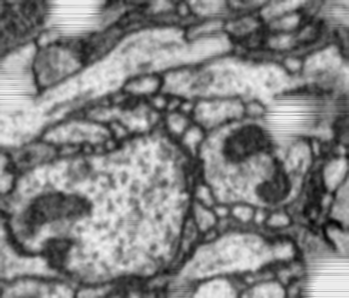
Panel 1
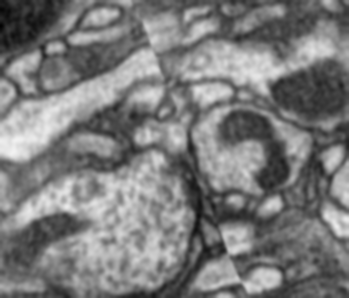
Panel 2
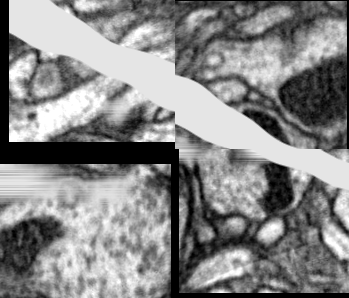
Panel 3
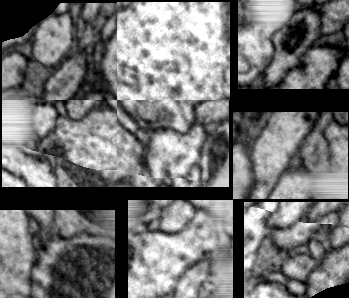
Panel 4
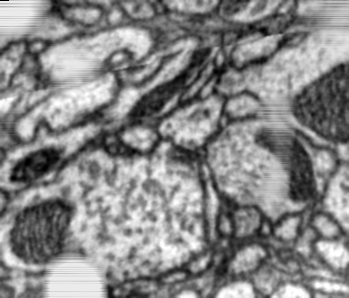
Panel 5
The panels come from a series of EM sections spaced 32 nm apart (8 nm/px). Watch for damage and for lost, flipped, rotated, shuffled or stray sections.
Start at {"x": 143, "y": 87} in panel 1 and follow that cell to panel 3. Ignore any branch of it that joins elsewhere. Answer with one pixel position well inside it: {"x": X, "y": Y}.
{"x": 131, "y": 111}

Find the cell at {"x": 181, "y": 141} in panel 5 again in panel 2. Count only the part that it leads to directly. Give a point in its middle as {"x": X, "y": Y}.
{"x": 172, "y": 136}

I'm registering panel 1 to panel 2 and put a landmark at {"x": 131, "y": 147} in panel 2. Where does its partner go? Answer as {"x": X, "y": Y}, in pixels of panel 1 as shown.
{"x": 126, "y": 135}

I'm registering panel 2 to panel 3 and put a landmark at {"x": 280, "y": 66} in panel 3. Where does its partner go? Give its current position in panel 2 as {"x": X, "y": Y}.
{"x": 271, "y": 65}

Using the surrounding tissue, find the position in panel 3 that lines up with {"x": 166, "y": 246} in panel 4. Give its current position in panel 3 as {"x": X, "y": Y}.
{"x": 254, "y": 71}

